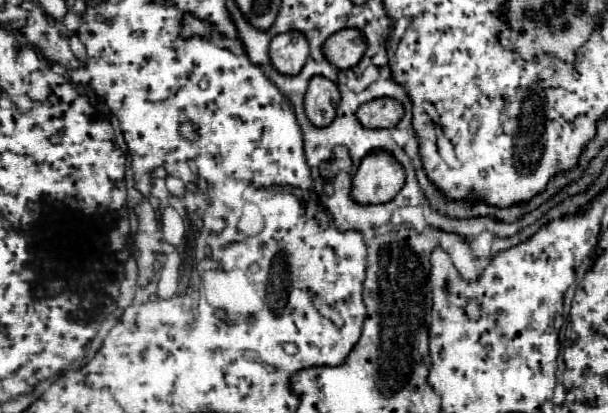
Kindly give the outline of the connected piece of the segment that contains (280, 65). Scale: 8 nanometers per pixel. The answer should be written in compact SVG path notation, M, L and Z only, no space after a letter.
M301 31L279 33L271 39L269 55L277 71L283 75L297 75L309 59L309 43Z

